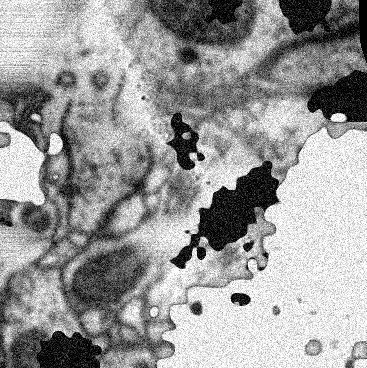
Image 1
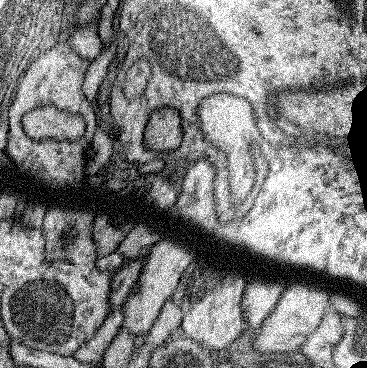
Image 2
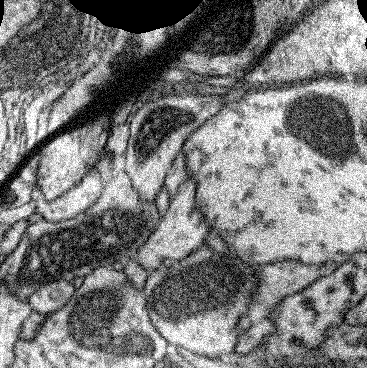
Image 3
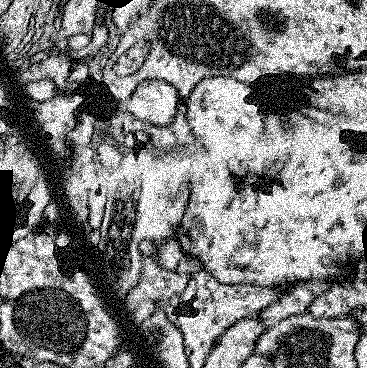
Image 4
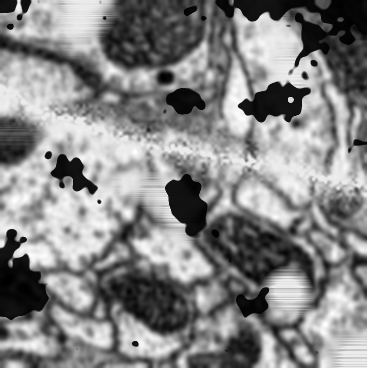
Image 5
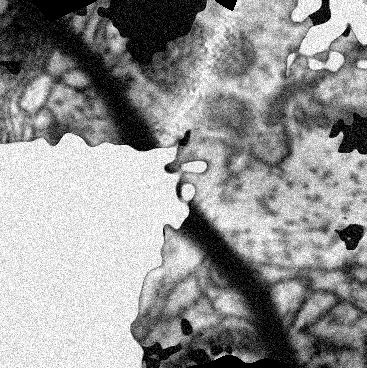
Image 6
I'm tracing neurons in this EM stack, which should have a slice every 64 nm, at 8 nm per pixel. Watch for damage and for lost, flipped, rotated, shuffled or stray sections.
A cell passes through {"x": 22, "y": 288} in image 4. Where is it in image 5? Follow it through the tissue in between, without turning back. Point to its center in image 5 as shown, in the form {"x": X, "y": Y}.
{"x": 339, "y": 328}

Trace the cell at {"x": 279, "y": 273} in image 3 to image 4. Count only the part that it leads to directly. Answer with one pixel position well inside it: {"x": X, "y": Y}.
{"x": 218, "y": 367}

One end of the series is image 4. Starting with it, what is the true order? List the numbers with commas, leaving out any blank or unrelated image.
4, 2, 6, 1, 5, 3

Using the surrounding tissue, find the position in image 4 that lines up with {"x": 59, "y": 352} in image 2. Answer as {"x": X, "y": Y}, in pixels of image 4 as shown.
{"x": 71, "y": 365}

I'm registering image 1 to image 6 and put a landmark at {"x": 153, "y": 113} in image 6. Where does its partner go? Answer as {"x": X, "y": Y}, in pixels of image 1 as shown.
{"x": 173, "y": 58}

